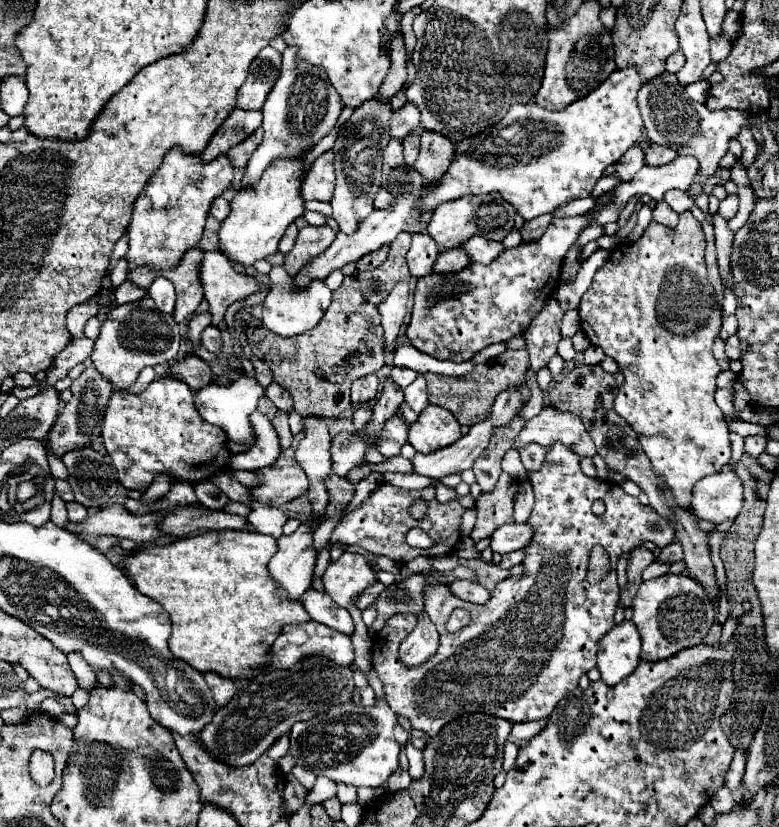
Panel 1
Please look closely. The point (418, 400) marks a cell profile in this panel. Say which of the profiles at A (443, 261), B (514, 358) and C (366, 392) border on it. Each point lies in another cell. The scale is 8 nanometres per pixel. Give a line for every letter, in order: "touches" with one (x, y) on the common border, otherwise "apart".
A: apart
B: touches (426, 389)
C: apart

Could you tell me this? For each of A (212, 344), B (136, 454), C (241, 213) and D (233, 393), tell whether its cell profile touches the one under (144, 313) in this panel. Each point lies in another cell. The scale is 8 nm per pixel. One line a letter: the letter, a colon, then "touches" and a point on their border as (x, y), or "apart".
A: apart
B: touches (123, 388)
C: apart
D: apart

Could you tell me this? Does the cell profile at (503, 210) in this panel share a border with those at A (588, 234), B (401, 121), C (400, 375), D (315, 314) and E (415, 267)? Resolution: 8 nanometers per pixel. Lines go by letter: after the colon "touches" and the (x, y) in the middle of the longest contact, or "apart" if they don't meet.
A: apart
B: apart
C: apart
D: apart
E: touches (433, 239)

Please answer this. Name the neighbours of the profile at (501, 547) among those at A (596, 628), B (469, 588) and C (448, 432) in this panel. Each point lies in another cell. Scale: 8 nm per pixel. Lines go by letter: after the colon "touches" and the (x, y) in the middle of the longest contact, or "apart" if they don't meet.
A: touches (531, 536)
B: apart
C: apart

